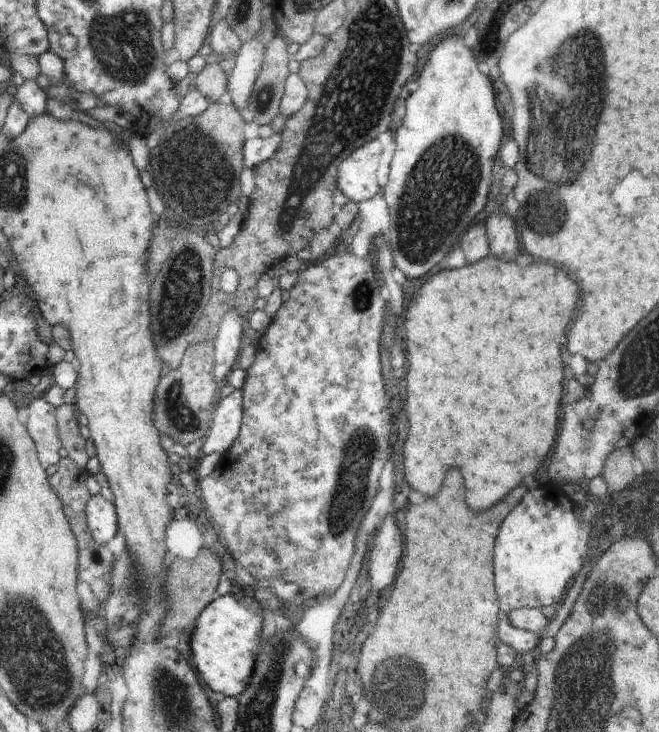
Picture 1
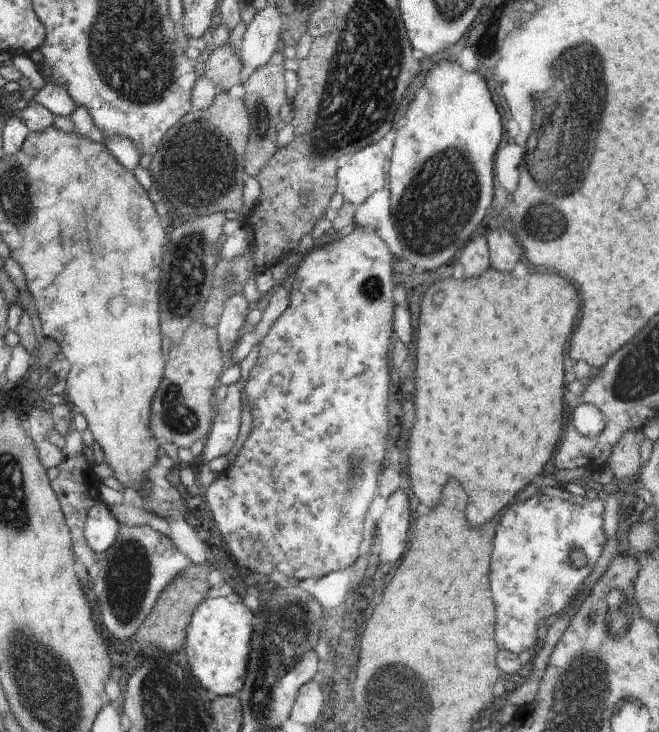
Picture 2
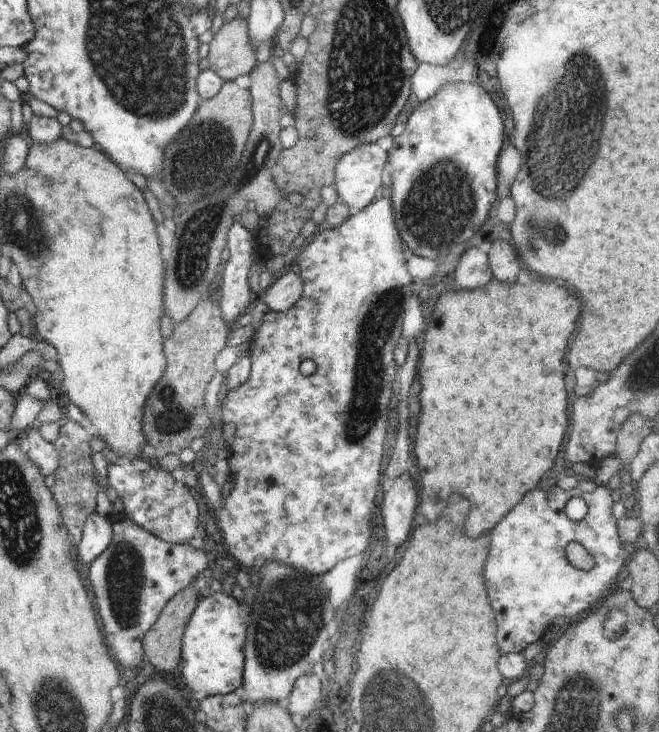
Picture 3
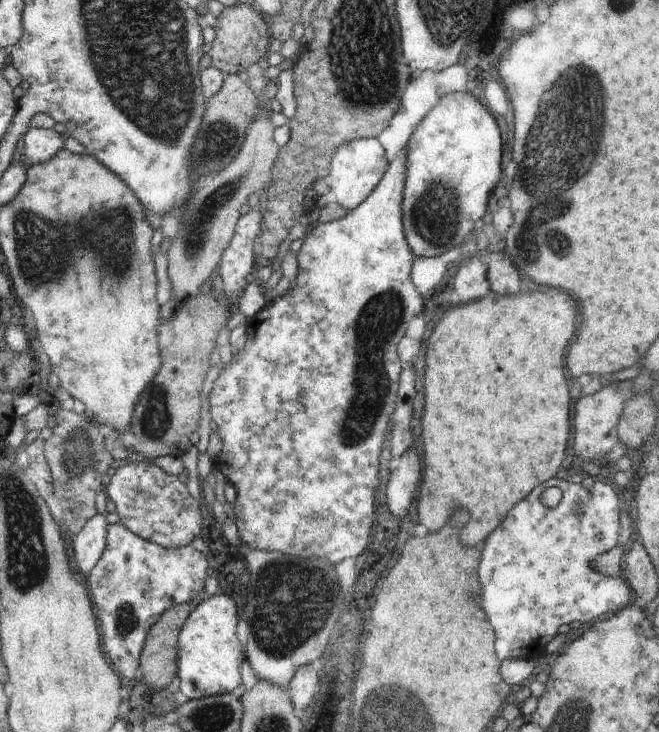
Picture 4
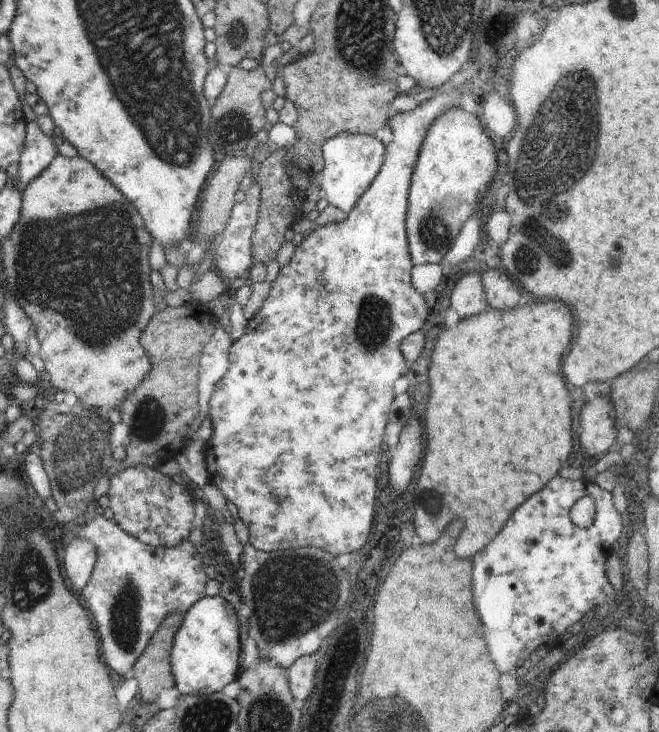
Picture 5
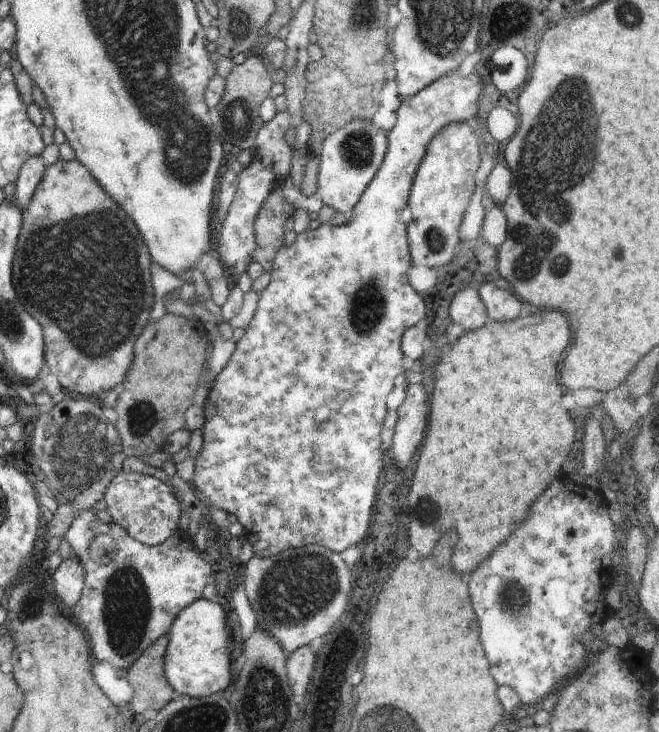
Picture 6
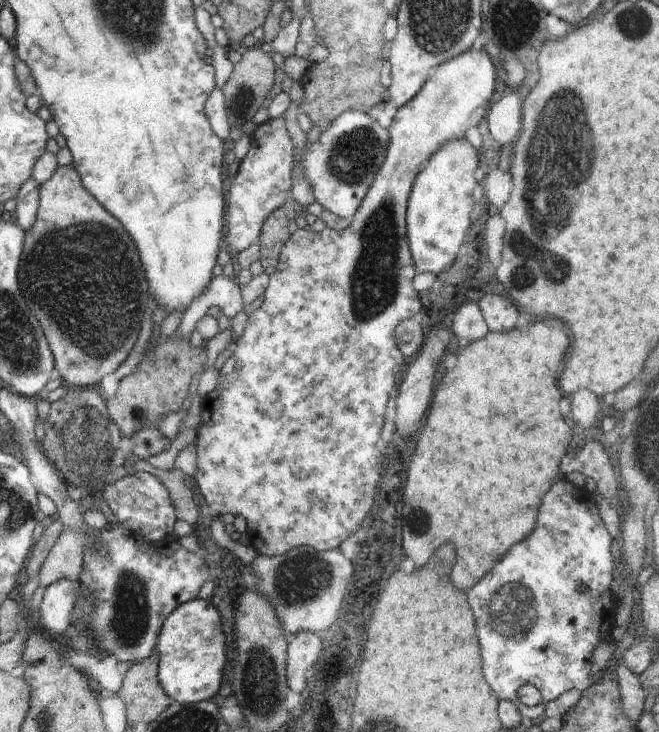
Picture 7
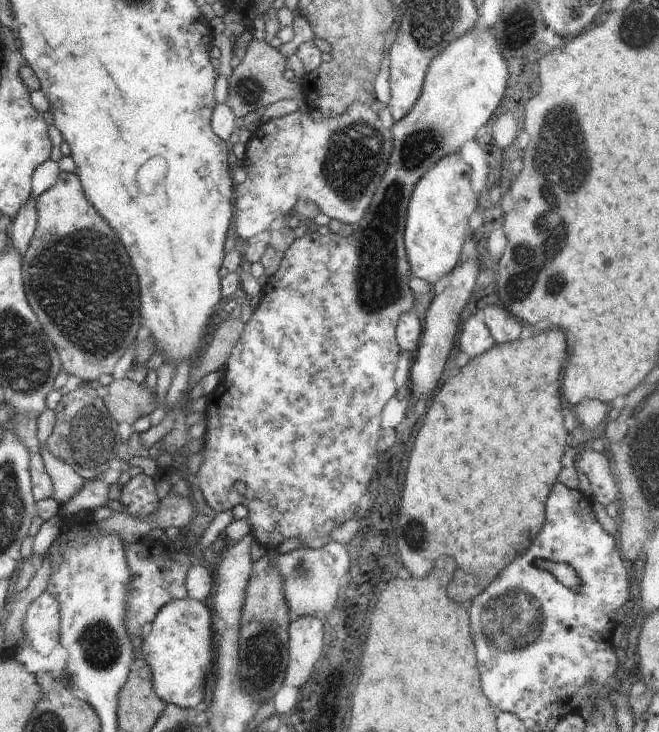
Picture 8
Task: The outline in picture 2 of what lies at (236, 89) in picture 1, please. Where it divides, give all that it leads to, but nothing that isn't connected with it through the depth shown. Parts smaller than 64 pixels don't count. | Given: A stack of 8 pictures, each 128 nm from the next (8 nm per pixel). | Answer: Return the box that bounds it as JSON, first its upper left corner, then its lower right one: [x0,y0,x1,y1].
[238,4,282,76]

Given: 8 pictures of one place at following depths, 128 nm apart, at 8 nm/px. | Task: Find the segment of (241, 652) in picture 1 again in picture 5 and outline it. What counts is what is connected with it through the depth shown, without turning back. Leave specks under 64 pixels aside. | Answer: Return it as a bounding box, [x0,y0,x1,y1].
[170,595,240,695]

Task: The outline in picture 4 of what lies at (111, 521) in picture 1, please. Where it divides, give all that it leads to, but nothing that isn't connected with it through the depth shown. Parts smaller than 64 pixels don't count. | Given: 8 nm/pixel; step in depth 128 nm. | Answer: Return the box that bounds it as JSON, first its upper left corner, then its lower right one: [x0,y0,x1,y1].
[71,509,106,580]

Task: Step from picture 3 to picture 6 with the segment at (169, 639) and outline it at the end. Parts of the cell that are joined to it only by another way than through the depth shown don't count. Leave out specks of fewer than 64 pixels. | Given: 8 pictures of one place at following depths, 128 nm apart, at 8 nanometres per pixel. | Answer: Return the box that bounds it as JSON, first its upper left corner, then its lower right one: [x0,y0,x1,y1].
[125,634,179,715]

